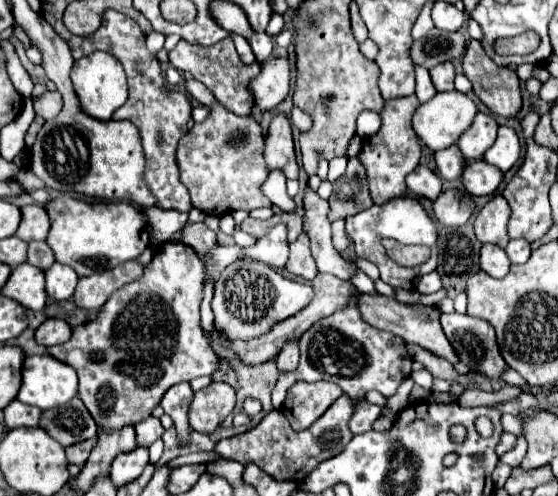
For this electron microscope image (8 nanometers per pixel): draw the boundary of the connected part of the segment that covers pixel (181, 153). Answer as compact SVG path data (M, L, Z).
M186 80L185 88L190 96L209 108L209 116L201 124L195 124L187 136L183 136L177 150L181 178L191 194L193 206L217 216L235 210L251 212L255 208L271 206L271 202L259 194L259 186L269 176L263 160L263 132L259 122L251 116L237 116L221 106L197 80Z

